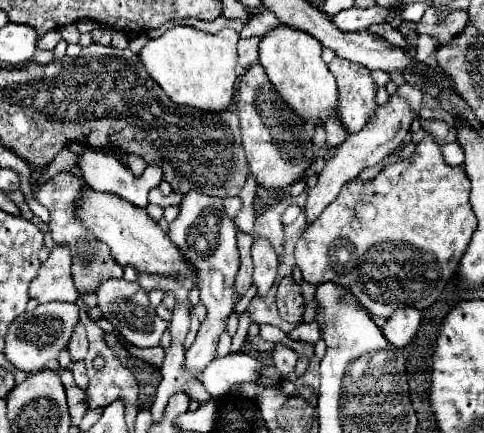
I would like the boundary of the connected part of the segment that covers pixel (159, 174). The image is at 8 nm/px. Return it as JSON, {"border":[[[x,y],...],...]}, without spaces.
{"border":[[[85,148],[85,152],[79,156],[77,166],[81,168],[81,176],[85,180],[85,184],[95,190],[95,192],[109,192],[115,194],[127,202],[131,202],[137,208],[145,208],[148,202],[148,194],[151,188],[155,188],[163,182],[163,170],[159,166],[149,164],[145,168],[141,176],[135,176],[125,164],[121,164],[113,154],[103,152],[103,150],[93,150],[93,148]]]}

